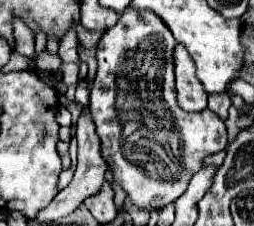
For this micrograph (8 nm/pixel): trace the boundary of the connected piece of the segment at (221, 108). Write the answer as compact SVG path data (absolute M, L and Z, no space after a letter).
M211 95L209 97L209 109L215 111L221 119L227 119L227 109L231 105L229 95Z

